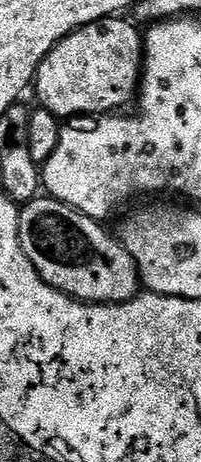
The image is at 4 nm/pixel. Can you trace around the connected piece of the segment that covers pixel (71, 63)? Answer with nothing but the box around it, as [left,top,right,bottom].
[35,16,143,119]

